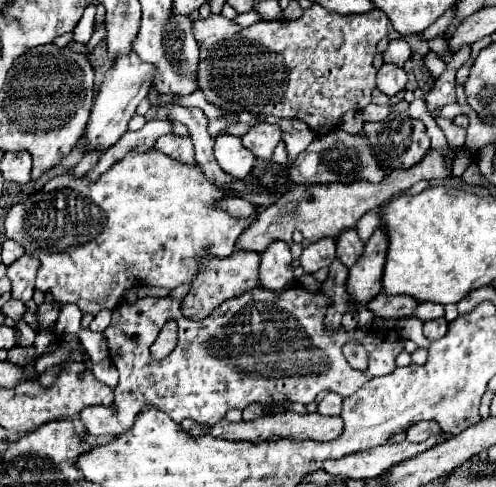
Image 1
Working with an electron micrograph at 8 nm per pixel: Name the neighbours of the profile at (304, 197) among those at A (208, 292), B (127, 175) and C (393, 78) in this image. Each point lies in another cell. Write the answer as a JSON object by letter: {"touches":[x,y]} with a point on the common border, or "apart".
{"A":{"touches":[247,250]},"B":{"touches":[246,228]},"C":"apart"}

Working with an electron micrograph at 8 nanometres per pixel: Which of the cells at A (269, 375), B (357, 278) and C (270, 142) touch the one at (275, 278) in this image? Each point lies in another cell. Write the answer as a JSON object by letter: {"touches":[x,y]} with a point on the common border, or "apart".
{"A":{"touches":[278,291]},"B":"apart","C":"apart"}

